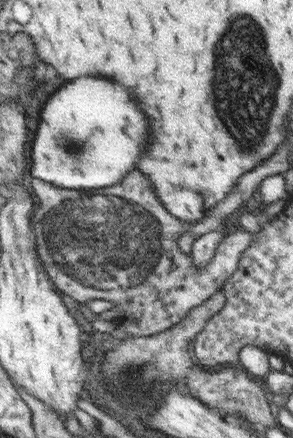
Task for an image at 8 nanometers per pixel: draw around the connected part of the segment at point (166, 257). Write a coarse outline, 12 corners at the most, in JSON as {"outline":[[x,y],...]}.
{"outline":[[139,169],[109,189],[34,178],[58,290],[177,326],[240,268],[238,228],[199,268]]}

